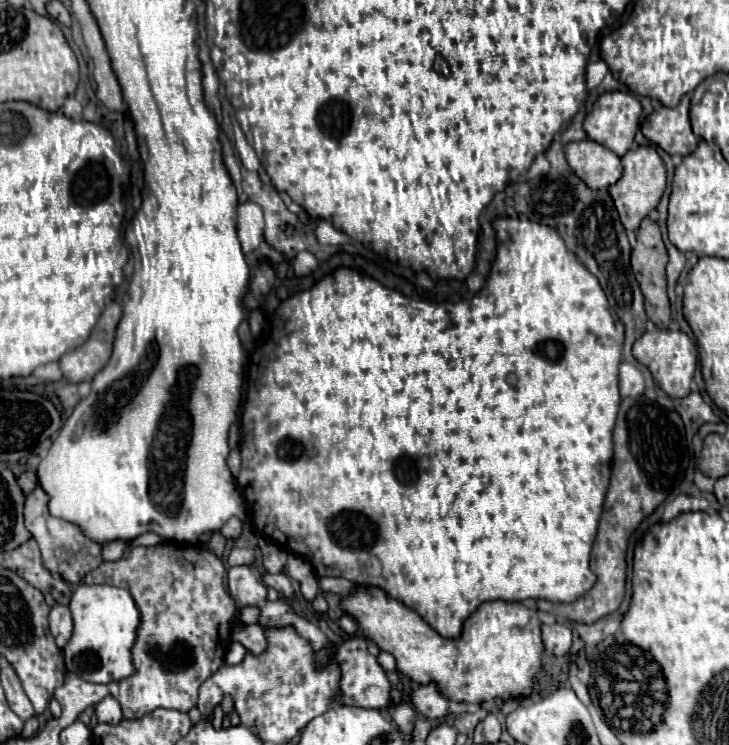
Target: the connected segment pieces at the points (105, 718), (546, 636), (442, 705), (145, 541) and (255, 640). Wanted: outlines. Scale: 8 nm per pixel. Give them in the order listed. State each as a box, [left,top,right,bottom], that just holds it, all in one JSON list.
[[95,696,121,724],[543,622,573,656],[411,684,447,718],[128,532,163,547],[233,620,267,654]]

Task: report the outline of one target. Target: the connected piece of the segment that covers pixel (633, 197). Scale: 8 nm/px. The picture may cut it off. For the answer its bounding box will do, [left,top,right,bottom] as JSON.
[609,146,667,230]

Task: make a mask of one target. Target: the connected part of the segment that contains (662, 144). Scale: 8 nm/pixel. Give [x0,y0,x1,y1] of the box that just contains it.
[641,96,697,154]

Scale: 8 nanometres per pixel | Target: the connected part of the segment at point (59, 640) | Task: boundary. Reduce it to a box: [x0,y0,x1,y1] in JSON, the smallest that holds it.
[49,604,73,648]

